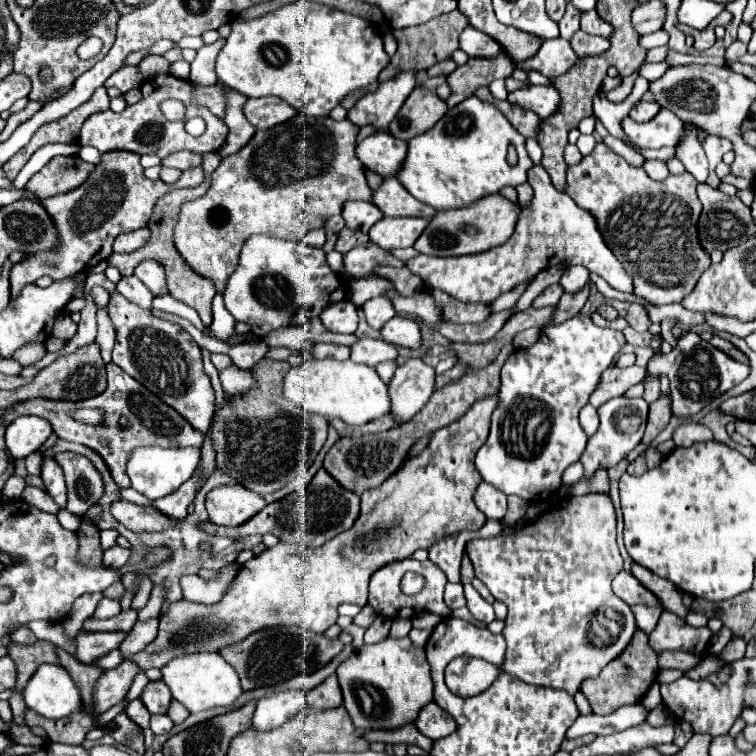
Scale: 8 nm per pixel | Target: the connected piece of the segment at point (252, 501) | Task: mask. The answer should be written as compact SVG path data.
M240 484L214 488L206 496L206 510L210 520L218 526L236 528L256 516L264 506L266 500L260 494L246 490Z

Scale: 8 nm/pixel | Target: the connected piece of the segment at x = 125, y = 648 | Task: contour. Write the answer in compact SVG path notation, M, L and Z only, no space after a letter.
M150 618L146 622L136 622L134 628L128 632L128 636L124 638L124 642L120 644L120 650L124 654L124 658L144 650L154 638L156 638L156 632L158 632L158 618Z

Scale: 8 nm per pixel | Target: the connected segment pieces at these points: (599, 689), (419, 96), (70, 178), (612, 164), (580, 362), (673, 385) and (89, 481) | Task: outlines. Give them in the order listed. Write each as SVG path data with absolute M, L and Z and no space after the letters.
M636 630L632 636L632 642L628 644L628 650L620 654L620 658L614 658L598 678L584 680L582 694L588 698L592 712L596 714L612 714L616 708L626 704L636 704L642 700L646 690L652 686L652 682L658 676L658 654L648 644L648 634L642 634L642 630Z
M416 86L400 108L400 116L392 120L390 134L408 142L416 134L430 130L446 114L446 110L446 102L440 100L436 92Z
M58 156L48 162L28 184L26 188L34 194L38 194L40 200L54 196L54 194L64 194L74 188L78 188L88 174L92 172L92 164L84 162L80 156Z
M596 144L594 152L582 158L578 164L566 170L566 194L574 202L588 210L598 224L604 242L610 246L614 256L622 262L624 270L634 280L634 292L652 304L672 304L682 302L682 298L696 286L700 274L710 266L710 256L702 250L698 242L698 216L700 200L696 196L696 178L688 172L682 176L668 176L662 182L652 180L642 168L630 166L622 156L614 154L606 144Z
M576 314L558 326L546 326L536 344L510 354L502 366L502 388L498 394L498 406L492 414L488 440L478 450L474 460L482 480L496 486L496 490L502 490L506 496L516 494L530 502L546 500L558 492L564 470L578 462L586 448L588 436L578 424L578 412L584 404L588 404L588 396L598 386L602 372L612 364L622 346L626 346L622 332L612 328L598 328L590 316Z
M686 332L678 340L676 350L672 350L670 354L660 354L650 358L648 372L656 376L668 374L670 392L672 392L672 414L678 418L688 418L698 414L712 398L718 398L732 386L740 384L748 376L748 366L728 358L724 352L710 346L710 342L700 340L696 332Z
M62 452L54 456L56 462L64 470L66 486L68 486L68 510L72 514L84 514L90 506L98 504L100 496L104 494L104 484L98 470L92 462L84 456Z

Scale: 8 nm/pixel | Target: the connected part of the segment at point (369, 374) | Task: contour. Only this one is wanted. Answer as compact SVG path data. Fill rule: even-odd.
M306 360L284 376L284 396L306 412L324 414L328 420L340 418L346 424L366 424L386 416L388 386L380 380L374 368L360 366L352 360Z

